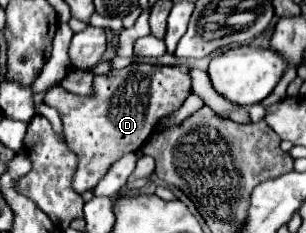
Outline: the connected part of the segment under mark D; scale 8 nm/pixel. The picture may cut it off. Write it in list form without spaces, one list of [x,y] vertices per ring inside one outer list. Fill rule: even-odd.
[[[136,63],[136,65],[124,67],[124,69],[110,71],[108,75],[94,77],[94,89],[92,89],[90,97],[74,99],[74,95],[70,91],[62,89],[60,85],[54,85],[52,89],[48,89],[44,95],[44,103],[58,109],[60,119],[64,123],[66,145],[70,147],[70,151],[74,151],[78,155],[78,169],[76,169],[74,181],[72,181],[74,191],[84,193],[84,191],[92,189],[114,161],[118,161],[124,153],[138,151],[146,143],[150,133],[156,129],[160,117],[166,113],[172,113],[174,109],[178,109],[184,103],[184,99],[190,95],[190,87],[192,87],[190,67],[186,67],[186,65],[168,67],[168,65]]]

